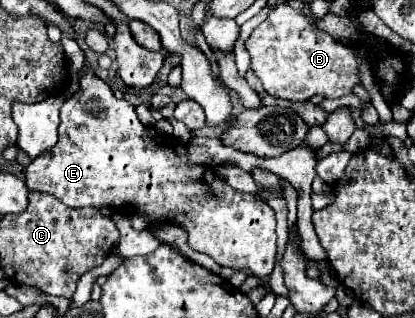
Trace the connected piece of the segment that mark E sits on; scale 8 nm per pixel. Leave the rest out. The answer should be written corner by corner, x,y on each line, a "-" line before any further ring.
84,61
78,81
80,89
60,109
58,143
26,167
28,189
48,193
68,207
128,207
148,213
152,217
150,223
174,221
186,229
190,247
210,255
218,265
248,269
256,277
268,277
276,255
276,217
272,207
256,201
250,193
228,187
212,167
188,165
186,145
160,135
154,127
144,127
136,117
134,105
126,99
116,99
110,85
94,73
88,61

